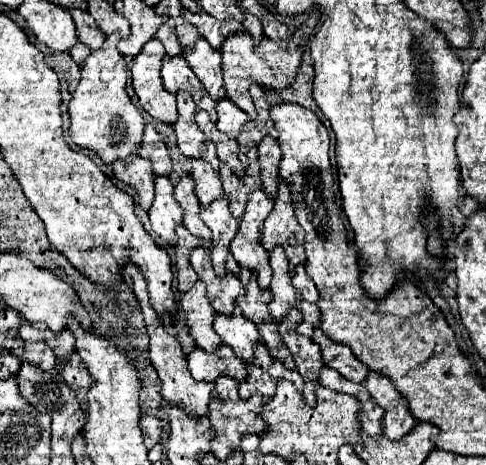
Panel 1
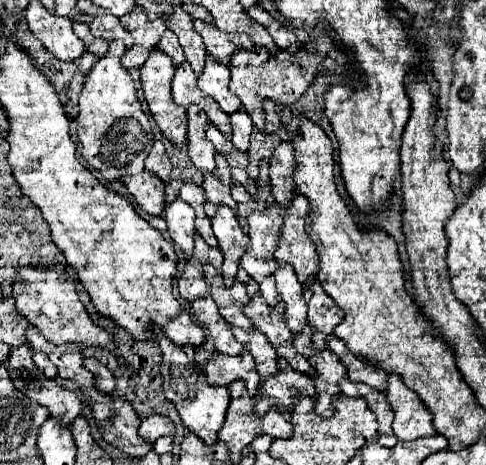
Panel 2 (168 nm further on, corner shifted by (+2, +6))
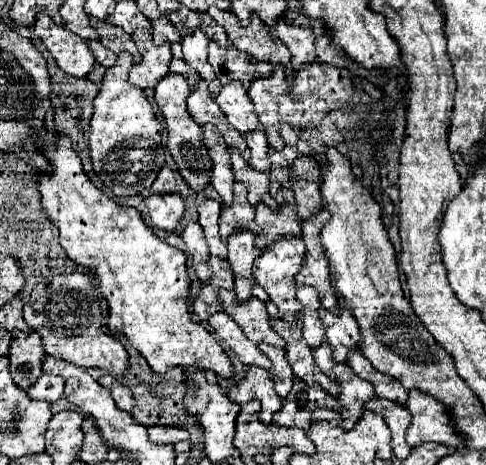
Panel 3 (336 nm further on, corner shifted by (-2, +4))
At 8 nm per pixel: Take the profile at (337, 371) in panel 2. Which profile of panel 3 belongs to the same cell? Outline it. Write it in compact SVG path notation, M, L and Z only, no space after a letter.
M351 375L345 381L339 381L341 393L337 395L337 401L341 405L341 427L351 429L357 421L357 417L363 413L363 403L371 397L375 397L373 387L359 379L357 375Z

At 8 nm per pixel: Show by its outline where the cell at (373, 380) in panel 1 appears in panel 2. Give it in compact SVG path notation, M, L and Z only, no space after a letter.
M389 375L389 389L385 395L395 411L393 431L399 441L413 441L437 433L431 411L415 391L407 389L407 385L397 375Z

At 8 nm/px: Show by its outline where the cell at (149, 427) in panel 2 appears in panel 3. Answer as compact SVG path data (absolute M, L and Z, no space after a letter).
M153 425L153 427L147 427L147 431L149 431L149 439L153 443L177 443L177 441L187 441L189 439L189 431L177 429L177 427Z

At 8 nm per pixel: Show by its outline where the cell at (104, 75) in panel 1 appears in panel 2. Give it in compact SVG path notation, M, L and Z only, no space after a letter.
M111 41L109 51L103 59L95 63L89 71L85 87L79 95L79 141L83 145L81 155L85 161L101 173L107 183L123 181L145 169L145 159L153 147L153 131L149 117L141 111L137 99L137 87L121 67L121 57L125 53L123 41Z

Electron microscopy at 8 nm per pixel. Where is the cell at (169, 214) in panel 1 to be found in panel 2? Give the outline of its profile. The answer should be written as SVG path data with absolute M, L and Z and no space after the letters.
M179 197L171 203L165 205L165 221L167 221L167 231L171 239L179 245L179 249L185 253L185 257L193 255L193 237L195 237L195 213L181 201Z

